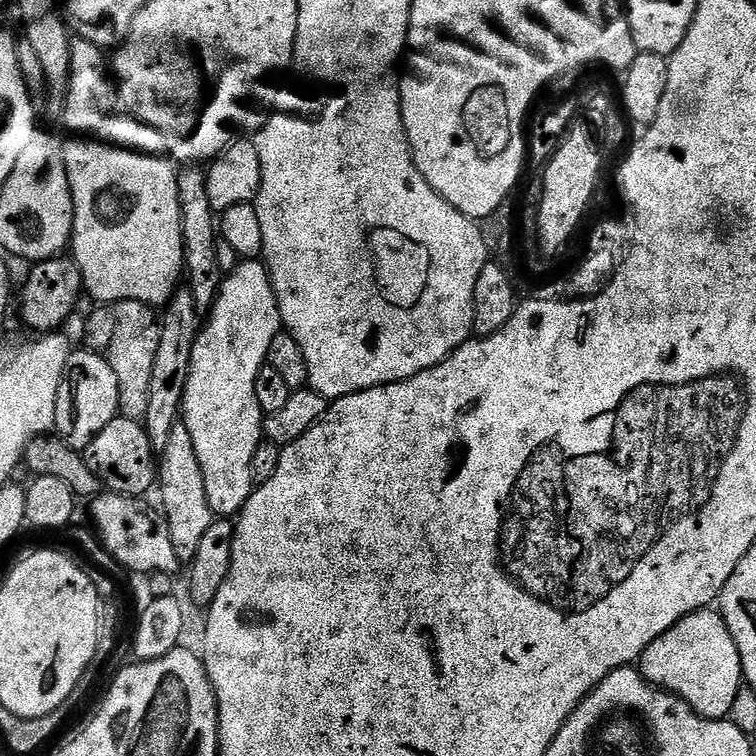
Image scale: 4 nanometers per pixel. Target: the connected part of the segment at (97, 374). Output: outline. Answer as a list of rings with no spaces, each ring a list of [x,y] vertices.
[[[87,350],[73,355],[70,367],[64,374],[64,381],[58,390],[56,403],[55,435],[63,440],[66,446],[83,453],[85,448],[110,426],[110,422],[120,416],[120,395],[118,394],[118,378],[114,370],[96,353]]]

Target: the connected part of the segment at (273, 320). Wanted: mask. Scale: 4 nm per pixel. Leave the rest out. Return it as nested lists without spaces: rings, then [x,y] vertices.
[[[260,260],[237,263],[236,267],[221,279],[220,293],[207,316],[192,347],[182,423],[186,430],[190,430],[194,454],[198,454],[198,466],[202,466],[202,482],[206,482],[206,502],[210,502],[213,517],[232,518],[243,510],[244,504],[254,491],[254,450],[258,450],[262,443],[266,419],[258,406],[258,398],[254,398],[254,382],[267,365],[270,342],[274,342],[274,338],[282,330],[280,307],[276,301],[272,280],[268,277],[267,267]]]

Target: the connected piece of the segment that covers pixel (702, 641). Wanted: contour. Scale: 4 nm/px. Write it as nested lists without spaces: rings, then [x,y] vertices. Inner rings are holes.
[[[701,610],[683,616],[644,651],[638,670],[655,688],[679,696],[699,716],[722,720],[731,713],[735,696],[742,689],[744,671],[738,658],[738,646],[730,638],[726,622],[716,610]]]

